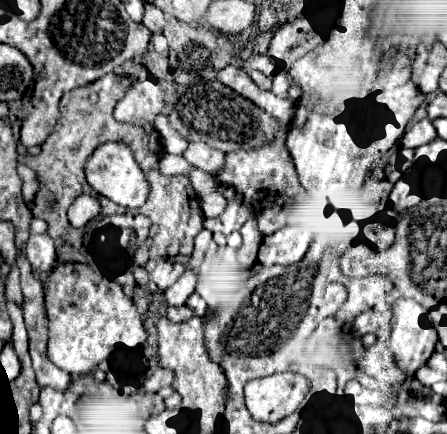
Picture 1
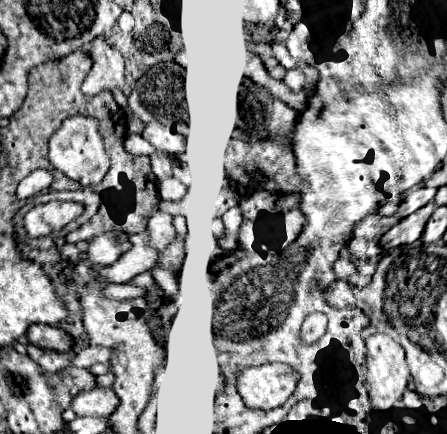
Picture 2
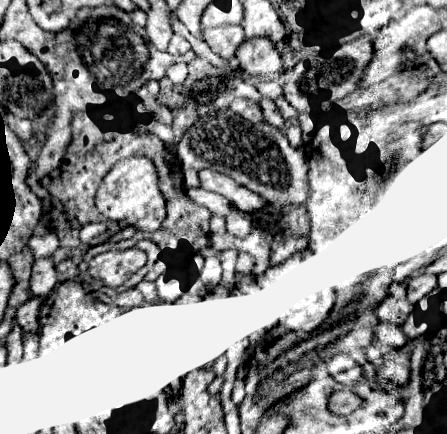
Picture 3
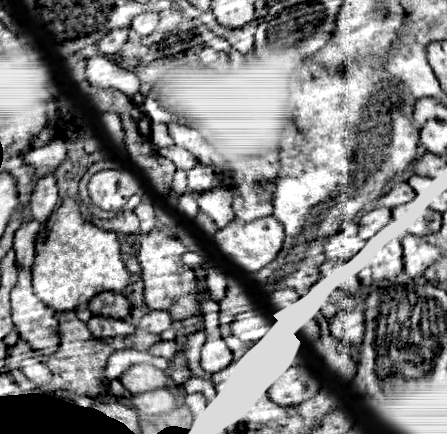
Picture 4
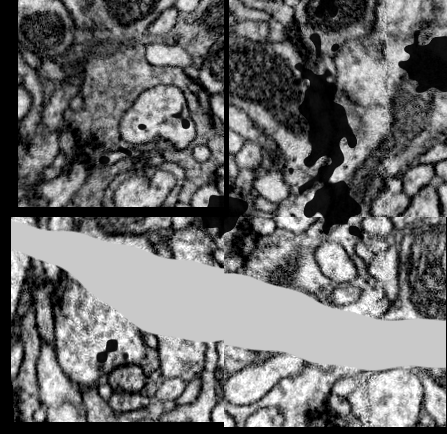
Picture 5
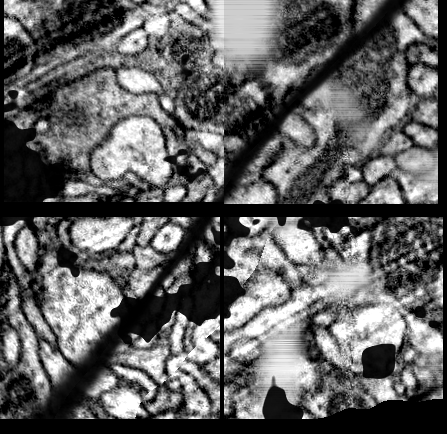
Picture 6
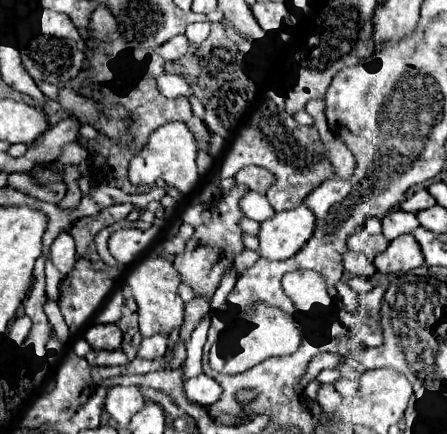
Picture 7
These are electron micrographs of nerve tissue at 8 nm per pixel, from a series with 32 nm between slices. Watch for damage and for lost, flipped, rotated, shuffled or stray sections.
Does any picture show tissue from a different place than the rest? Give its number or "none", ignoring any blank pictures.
none

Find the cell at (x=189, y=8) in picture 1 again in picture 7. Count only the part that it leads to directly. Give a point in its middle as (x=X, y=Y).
(x=270, y=16)

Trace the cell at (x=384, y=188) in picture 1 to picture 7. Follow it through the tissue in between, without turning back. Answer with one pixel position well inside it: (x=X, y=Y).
(x=364, y=242)

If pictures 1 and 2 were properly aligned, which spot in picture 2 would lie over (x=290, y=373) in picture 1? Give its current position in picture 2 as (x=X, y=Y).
(x=282, y=363)

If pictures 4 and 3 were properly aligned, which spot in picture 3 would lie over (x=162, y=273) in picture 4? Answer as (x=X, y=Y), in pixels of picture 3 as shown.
(x=200, y=407)

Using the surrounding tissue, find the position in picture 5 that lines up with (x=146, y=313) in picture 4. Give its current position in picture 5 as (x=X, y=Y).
(x=160, y=384)

